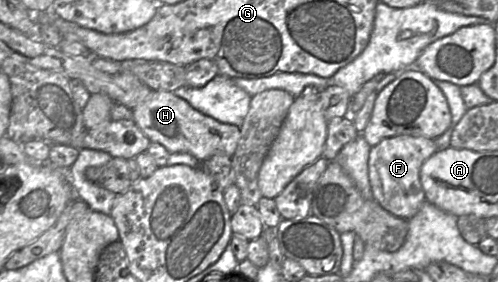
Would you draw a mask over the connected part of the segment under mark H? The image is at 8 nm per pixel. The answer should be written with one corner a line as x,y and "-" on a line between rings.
153,91
149,97
132,109
133,122
140,128
150,142
159,143
170,153
189,153
197,158
200,163
213,155
226,155
233,157
240,139
240,128
221,123
194,109
188,102
168,91

